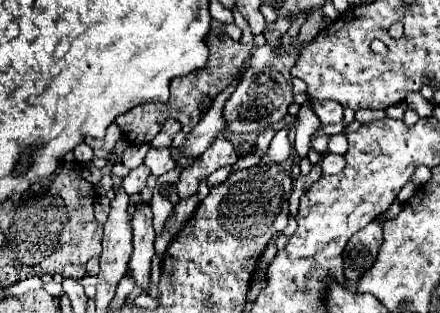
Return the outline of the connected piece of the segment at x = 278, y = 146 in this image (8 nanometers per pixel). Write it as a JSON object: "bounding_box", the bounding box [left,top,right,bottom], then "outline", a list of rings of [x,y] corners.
{"bounding_box":[258,129,292,167],"outline":[[[280,129],[274,135],[268,151],[264,153],[264,157],[260,159],[258,165],[264,167],[264,165],[272,165],[272,163],[282,163],[282,161],[286,161],[290,157],[290,151],[292,151],[292,145],[288,141],[288,129]]]}

